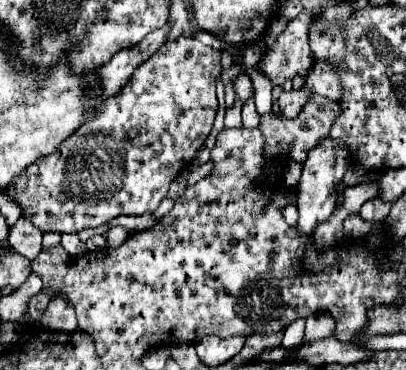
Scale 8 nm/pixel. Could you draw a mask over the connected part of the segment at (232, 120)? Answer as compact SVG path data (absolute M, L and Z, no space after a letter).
M237 99L233 107L225 113L225 127L241 127L241 109L243 109L243 101Z

